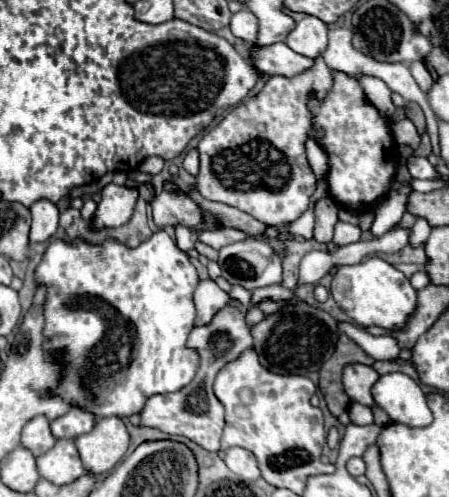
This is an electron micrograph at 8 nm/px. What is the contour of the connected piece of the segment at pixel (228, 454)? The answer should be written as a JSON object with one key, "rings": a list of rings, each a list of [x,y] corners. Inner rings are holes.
{"rings":[[[242,447],[226,449],[224,451],[224,463],[232,473],[242,477],[244,481],[254,481],[260,477],[258,475],[258,463],[256,463],[254,455],[250,455],[250,451],[242,451]]]}

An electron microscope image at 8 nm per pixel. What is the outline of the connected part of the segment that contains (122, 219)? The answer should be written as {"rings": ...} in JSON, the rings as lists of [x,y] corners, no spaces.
{"rings":[[[108,183],[100,193],[100,203],[94,215],[94,227],[102,229],[124,225],[132,217],[136,199],[138,199],[136,189]]]}

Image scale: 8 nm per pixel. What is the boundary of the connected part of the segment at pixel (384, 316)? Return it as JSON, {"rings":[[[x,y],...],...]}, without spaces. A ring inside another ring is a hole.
{"rings":[[[368,257],[356,265],[340,267],[332,279],[330,293],[336,305],[360,327],[370,325],[378,325],[384,329],[404,327],[416,303],[416,291],[406,279],[406,275],[380,257]]]}

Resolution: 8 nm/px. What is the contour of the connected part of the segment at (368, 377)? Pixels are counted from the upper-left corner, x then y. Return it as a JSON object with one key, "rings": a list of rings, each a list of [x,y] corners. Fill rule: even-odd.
{"rings":[[[354,363],[354,365],[344,367],[342,383],[344,383],[344,391],[348,393],[348,397],[352,401],[358,401],[358,403],[370,407],[374,403],[370,389],[376,381],[378,381],[378,373],[370,365]]]}

